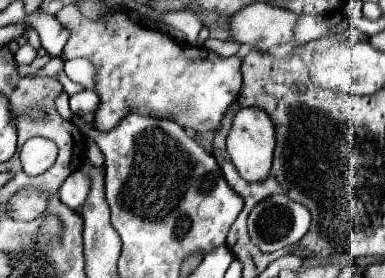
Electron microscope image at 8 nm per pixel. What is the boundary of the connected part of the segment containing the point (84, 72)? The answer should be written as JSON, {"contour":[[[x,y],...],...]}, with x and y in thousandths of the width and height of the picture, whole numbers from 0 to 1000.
{"contour":[[[184,212],[169,227],[169,263],[184,291],[210,299],[221,320],[242,320],[242,291],[247,291],[247,263],[252,248],[236,241],[236,227],[226,212]]]}

